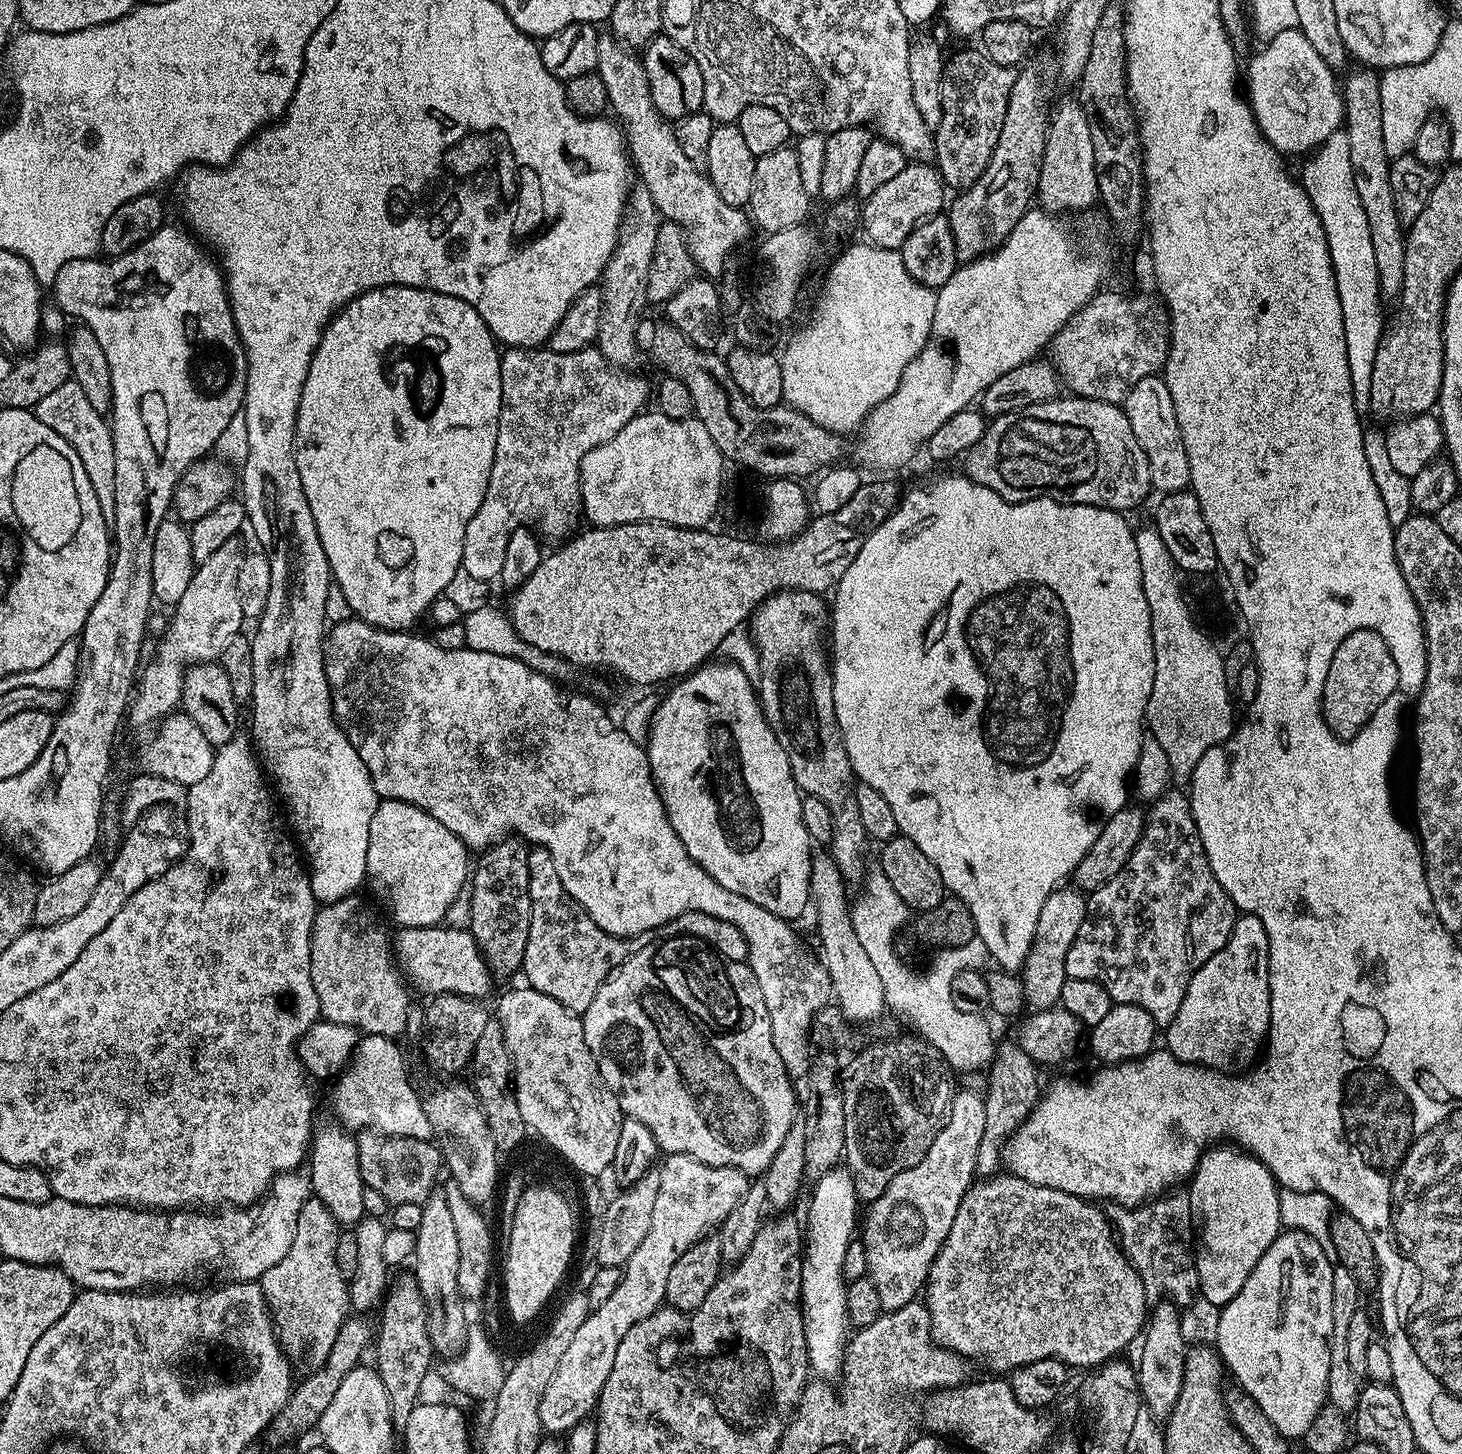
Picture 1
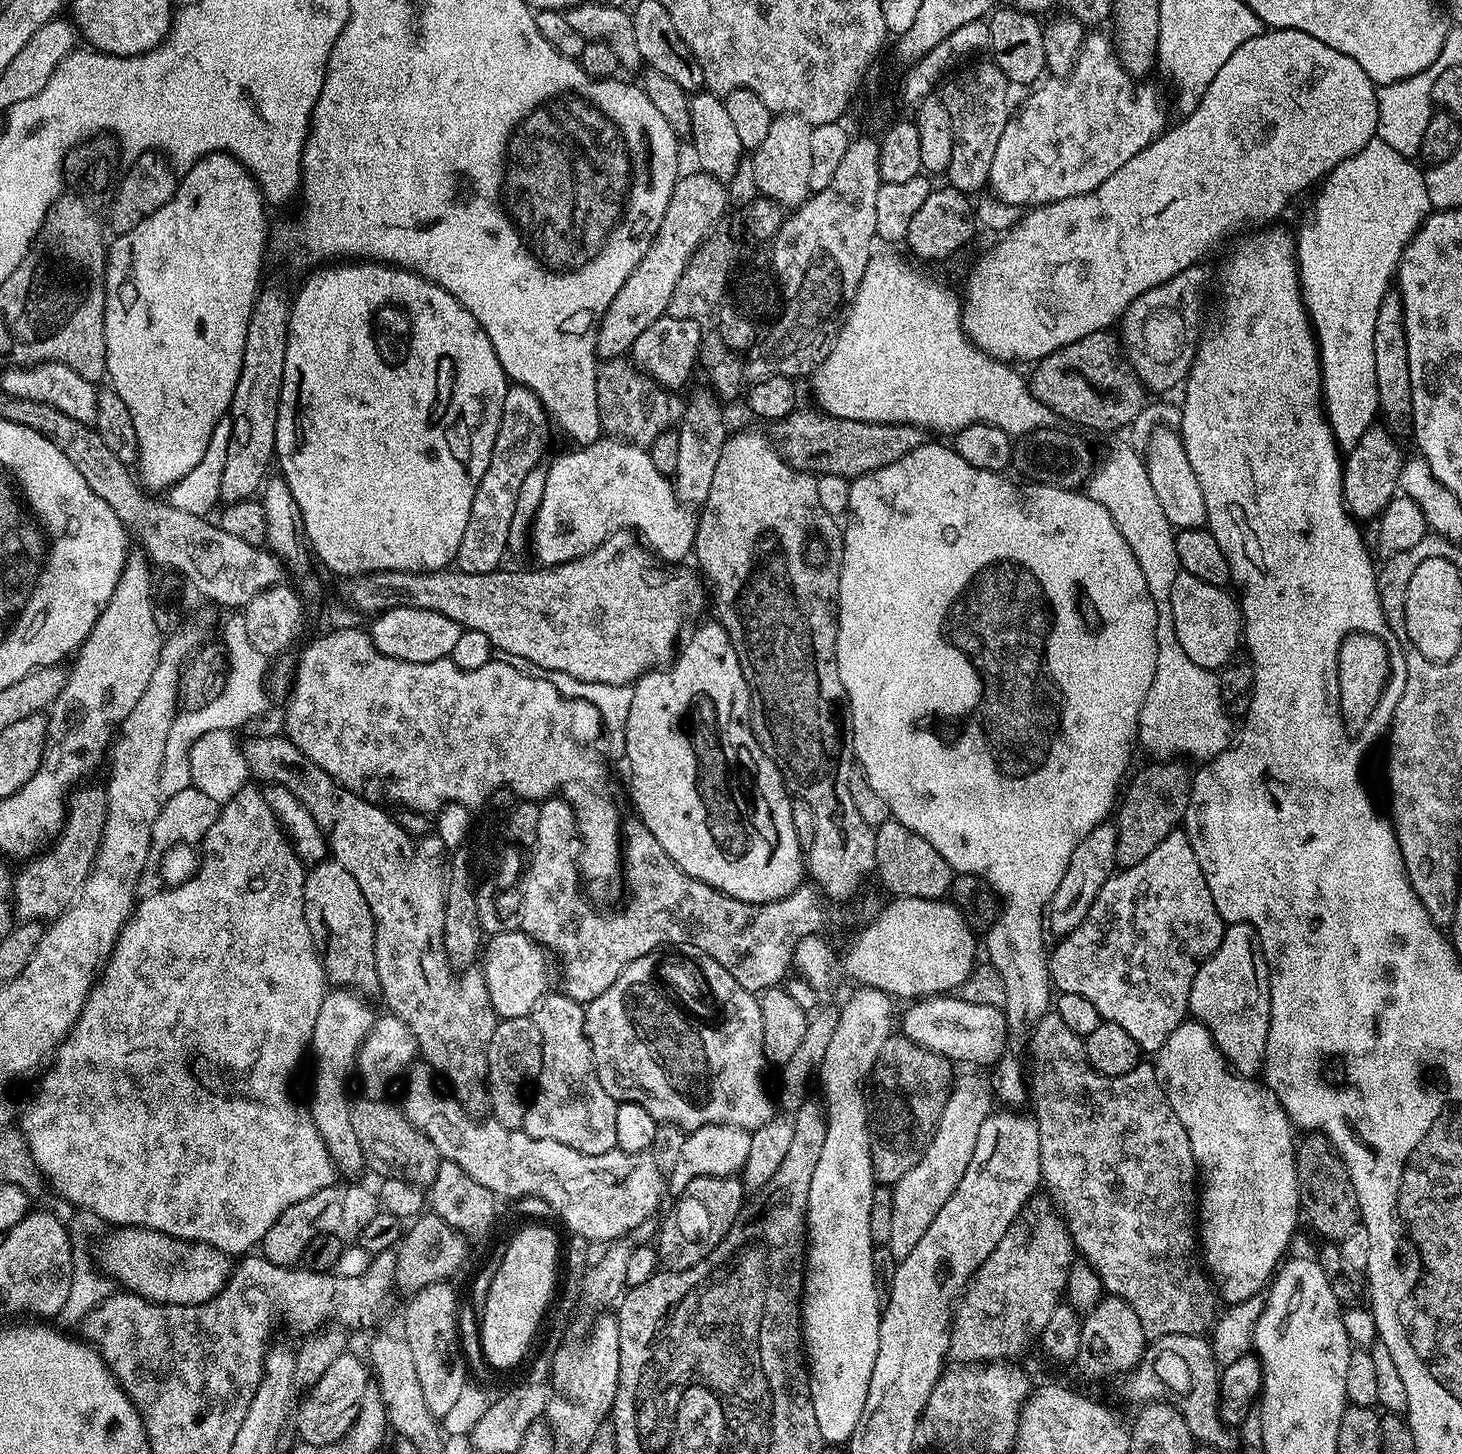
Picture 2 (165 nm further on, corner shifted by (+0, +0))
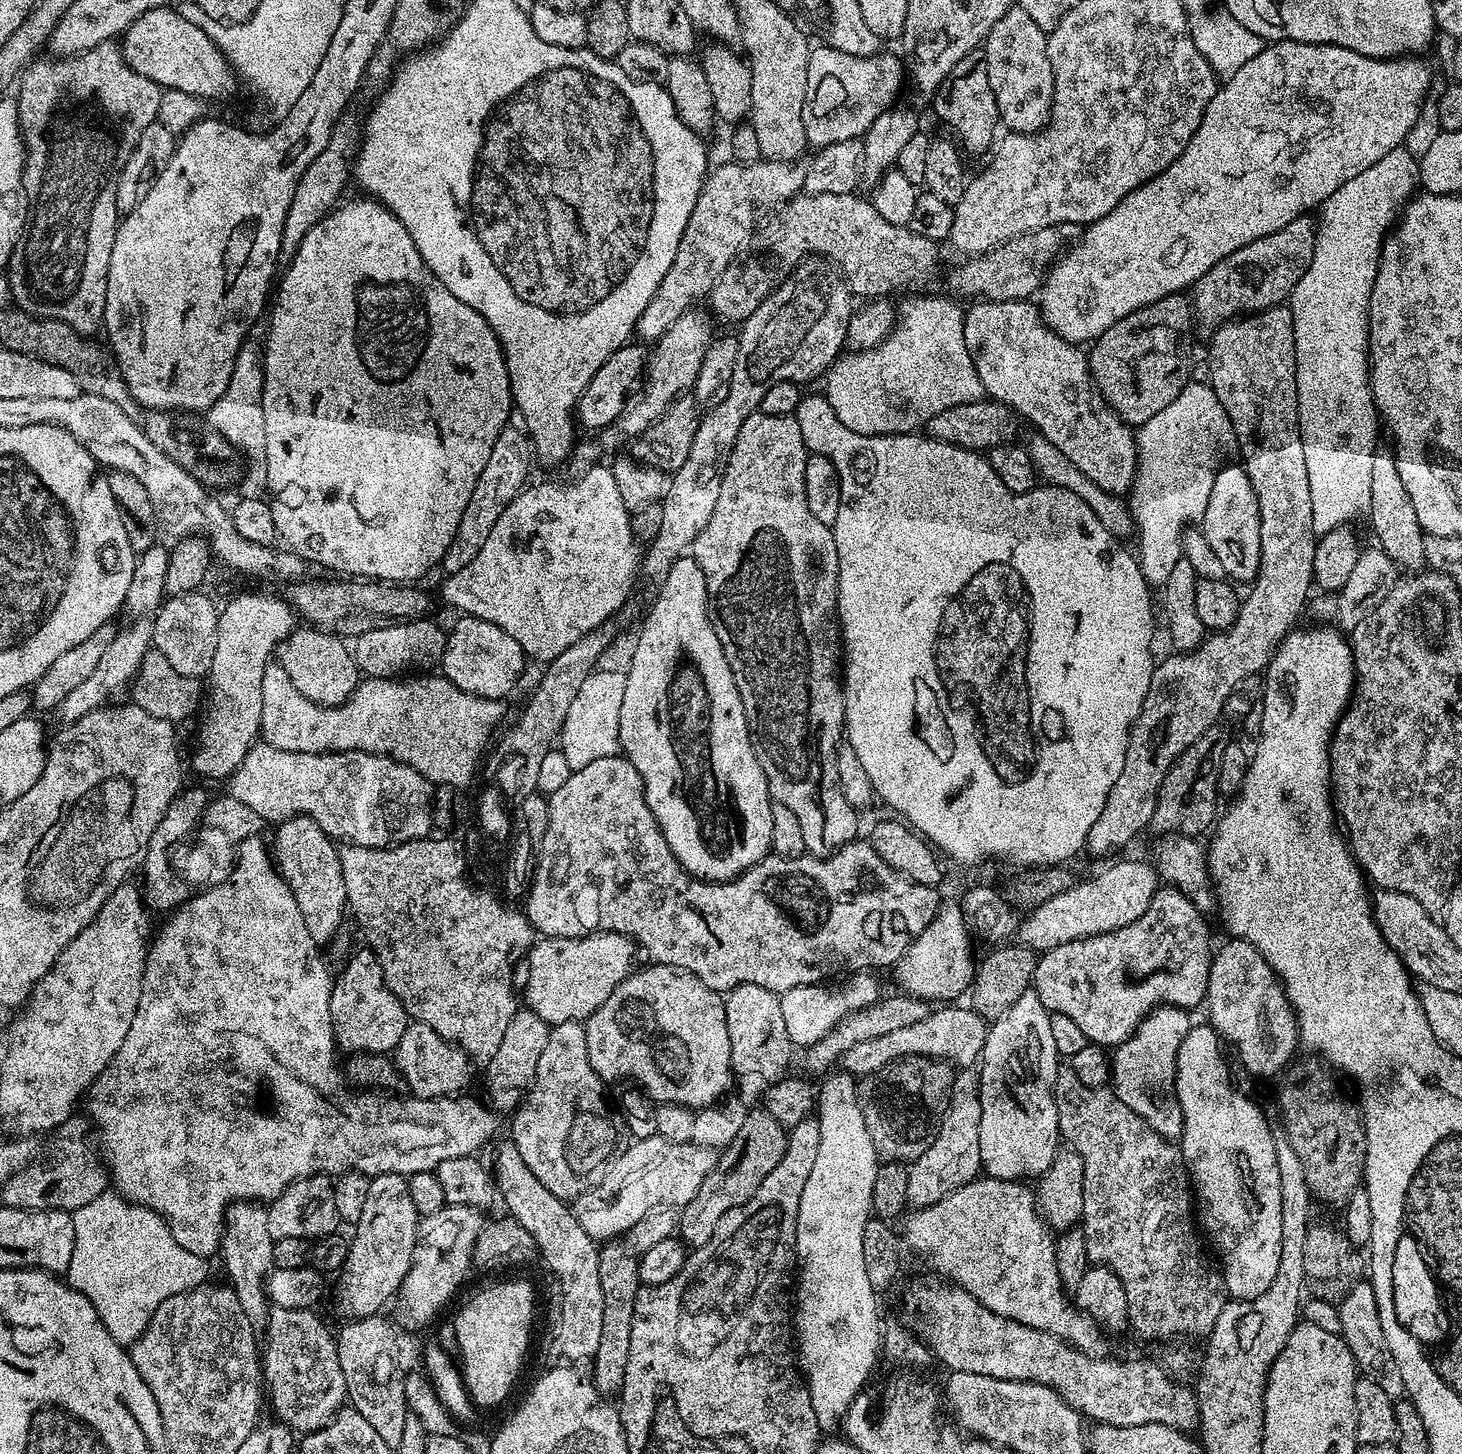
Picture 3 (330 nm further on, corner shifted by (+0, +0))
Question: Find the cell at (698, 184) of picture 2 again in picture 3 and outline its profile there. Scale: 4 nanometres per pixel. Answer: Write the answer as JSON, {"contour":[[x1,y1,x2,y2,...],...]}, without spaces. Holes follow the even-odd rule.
{"contour":[[758,159,753,164,738,164,735,162,727,162,728,164,720,164,711,169,704,178,704,184,700,187,698,194,698,202,694,202,694,210,690,214,690,222,686,222,686,230,682,234,682,242,678,242,678,254,674,254,674,262,670,262,670,270,666,270,666,278,662,278,662,286,658,286,658,290,654,294,654,298,650,298,650,306,646,306,646,310,642,312,642,318,638,318,636,323,635,335,641,336,641,341,655,342,662,338,662,334,666,334,666,330,670,330,670,326,674,326,674,322,678,322,678,318,682,318,682,314,686,314,695,304,695,300,702,301,709,295,711,289,720,280,720,276,727,270,729,266,741,255,742,249,751,241,754,233,761,227,762,222,767,221,779,209,781,204,785,204,787,200,793,200,795,196,799,196,804,191,804,171,805,165,800,162,789,162,786,160,766,160]]}

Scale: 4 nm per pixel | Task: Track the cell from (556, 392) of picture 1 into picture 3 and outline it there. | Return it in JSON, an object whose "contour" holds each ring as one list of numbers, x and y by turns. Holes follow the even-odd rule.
{"contour":[[509,426,500,431,498,442,494,442,494,450,490,450,486,470,482,470,474,486,474,494,470,494,470,502,466,502,466,514,462,514,454,542,450,542,444,555,442,568,445,573,457,572,462,570,462,566,474,562,474,554,478,554,486,538,490,538,490,530,494,530,494,522,498,522,502,510,506,510,509,502,529,483,528,467,534,464,534,449,527,432,516,428]]}

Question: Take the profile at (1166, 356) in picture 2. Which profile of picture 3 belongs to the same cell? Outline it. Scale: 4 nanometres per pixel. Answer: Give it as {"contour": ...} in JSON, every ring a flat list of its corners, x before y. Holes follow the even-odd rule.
{"contour":[[1311,215,1299,216,1290,226,1282,226,1282,230,1250,242,1250,246,1226,254,1222,262,1206,270,1190,289,1190,303,1193,313,1198,314,1199,327,1201,324,1207,330,1215,330,1227,320,1283,305,1291,297,1294,286,1298,286,1298,278,1306,274,1310,258,1314,258,1317,227]]}

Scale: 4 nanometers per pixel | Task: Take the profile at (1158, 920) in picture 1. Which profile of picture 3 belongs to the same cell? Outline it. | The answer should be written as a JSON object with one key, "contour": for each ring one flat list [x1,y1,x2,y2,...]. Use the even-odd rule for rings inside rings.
{"contour":[[1160,886,1153,894,1152,901,1146,907,1146,912,1137,921,1130,922,1116,931,1098,933,1096,936,1082,937,1080,940,1066,942,1065,945,1056,946,1043,953,1036,961,1036,969,1032,979,1034,991,1038,994,1038,998,1042,998,1042,1006,1046,1006,1051,1013,1066,1014,1066,1018,1073,1020,1082,1030,1082,1034,1086,1034,1086,1038,1091,1043,1101,1046,1121,1044,1127,1036,1131,1036,1133,1030,1153,1008,1167,1006,1169,1008,1193,1010,1192,1008,1198,1007,1199,1004,1201,1007,1205,1003,1208,994,1208,971,1212,965,1214,955,1214,943,1212,944,1211,938,1208,937,1207,922,1200,916,1203,916,1201,909,1193,904,1189,896,1182,894,1180,889,1171,886]]}

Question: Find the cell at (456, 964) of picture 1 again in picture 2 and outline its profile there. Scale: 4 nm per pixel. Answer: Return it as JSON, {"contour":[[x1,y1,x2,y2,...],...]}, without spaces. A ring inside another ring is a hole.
{"contour":[[501,930,487,937,482,948,482,960,483,958,482,975,497,1017,500,1020,531,1017,534,1006,550,988,548,985,549,957,545,949,522,930]]}

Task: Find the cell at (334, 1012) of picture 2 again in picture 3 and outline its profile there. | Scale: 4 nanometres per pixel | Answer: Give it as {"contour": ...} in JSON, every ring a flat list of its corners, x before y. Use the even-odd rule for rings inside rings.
{"contour":[[367,946,360,949,344,964,344,969,332,981,330,994,330,1014,332,1015,332,1034,337,1045,345,1048,345,1053,378,1052,388,1054,395,1049,410,1023,408,1011,398,1002,398,998,386,986,379,958]]}

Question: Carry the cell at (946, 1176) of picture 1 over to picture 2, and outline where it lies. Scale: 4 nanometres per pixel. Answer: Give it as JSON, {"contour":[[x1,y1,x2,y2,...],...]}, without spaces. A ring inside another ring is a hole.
{"contour":[[975,1071,965,1072,968,1072,965,1076,957,1075,953,1079,952,1093,942,1110,942,1118,938,1122,936,1132,932,1135,932,1140,922,1154,922,1158,913,1168,906,1170,906,1174,902,1174,900,1181,892,1188,894,1210,890,1218,890,1238,886,1247,898,1258,910,1254,910,1250,914,1250,914,1246,918,1246,918,1238,922,1238,922,1234,926,1234,926,1229,930,1227,930,1222,934,1222,938,1210,942,1210,942,1206,946,1206,946,1198,950,1198,950,1194,954,1194,954,1190,958,1190,958,1182,962,1182,962,1174,966,1174,966,1166,970,1166,970,1158,974,1155,974,1142,978,1142,978,1130,981,1128,982,1122,986,1122,986,1118,993,1115,994,1092,989,1081,987,1084,982,1077,975,1076,972,1073]]}

